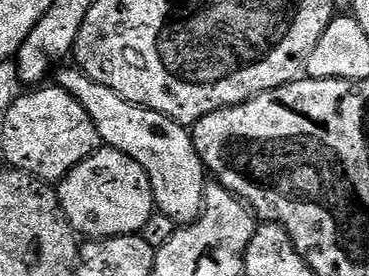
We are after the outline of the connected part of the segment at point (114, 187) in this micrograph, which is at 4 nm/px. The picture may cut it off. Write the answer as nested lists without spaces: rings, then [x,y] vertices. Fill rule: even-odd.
[[[96,149],[89,159],[77,163],[73,171],[65,174],[58,182],[57,192],[61,207],[76,234],[87,239],[142,234],[145,223],[149,223],[149,215],[156,212],[149,175],[145,175],[137,159],[129,159],[125,151],[116,149]]]

